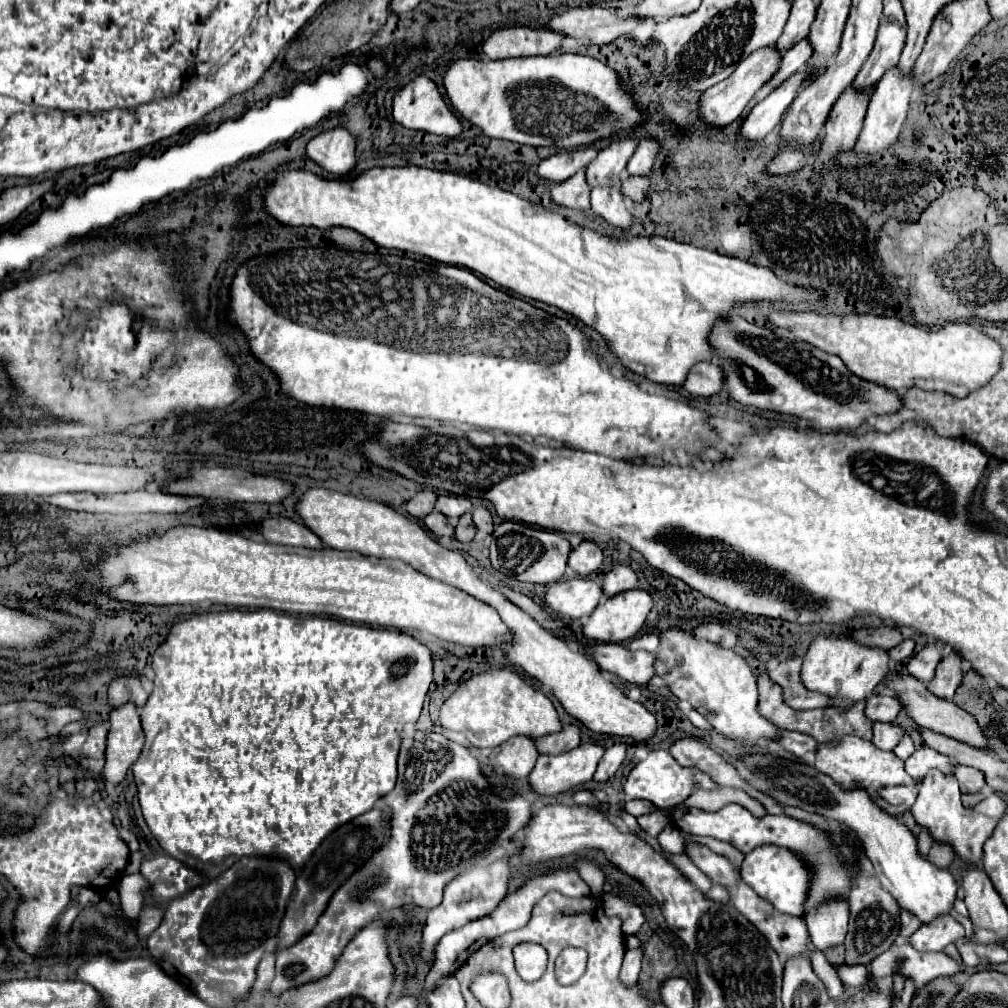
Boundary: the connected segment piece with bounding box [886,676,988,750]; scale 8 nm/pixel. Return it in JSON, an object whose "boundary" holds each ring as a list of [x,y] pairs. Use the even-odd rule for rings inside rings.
{"boundary":[[[900,676],[900,678],[894,678],[894,680],[886,680],[886,686],[898,692],[898,698],[900,698],[902,706],[912,708],[912,710],[910,710],[910,716],[912,716],[922,728],[932,730],[932,732],[938,732],[938,734],[944,734],[944,736],[954,738],[954,740],[960,740],[960,742],[970,744],[970,746],[974,746],[974,748],[980,748],[980,750],[984,748],[984,750],[988,750],[988,740],[984,738],[982,728],[978,726],[978,722],[976,722],[968,712],[964,712],[962,708],[958,708],[954,702],[934,696],[920,680],[914,680],[912,676]]]}

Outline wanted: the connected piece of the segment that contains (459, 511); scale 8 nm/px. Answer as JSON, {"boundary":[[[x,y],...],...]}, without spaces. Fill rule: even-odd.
{"boundary":[[[438,496],[438,502],[436,502],[436,510],[442,512],[446,518],[454,518],[454,520],[470,512],[470,508],[472,508],[470,500],[462,496]]]}

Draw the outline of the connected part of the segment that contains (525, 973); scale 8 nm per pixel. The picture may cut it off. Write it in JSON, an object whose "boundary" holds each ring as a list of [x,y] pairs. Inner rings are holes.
{"boundary":[[[522,942],[515,947],[513,948],[515,967],[519,976],[522,976],[522,980],[534,982],[542,978],[548,962],[546,950],[538,944],[528,942]]]}

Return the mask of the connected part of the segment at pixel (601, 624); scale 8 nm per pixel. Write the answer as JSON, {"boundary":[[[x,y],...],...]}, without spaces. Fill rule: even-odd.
{"boundary":[[[634,588],[604,598],[584,624],[584,638],[592,642],[624,642],[640,632],[652,608],[652,596]]]}

